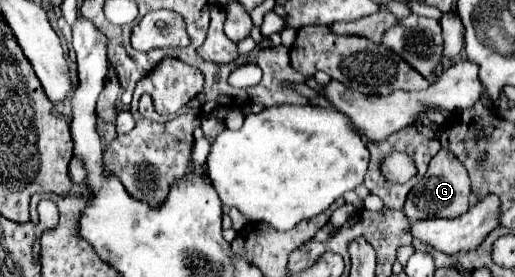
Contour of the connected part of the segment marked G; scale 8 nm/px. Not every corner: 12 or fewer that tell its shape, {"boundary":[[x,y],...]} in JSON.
{"boundary":[[440,148],[402,210],[410,222],[458,218],[470,178]]}

